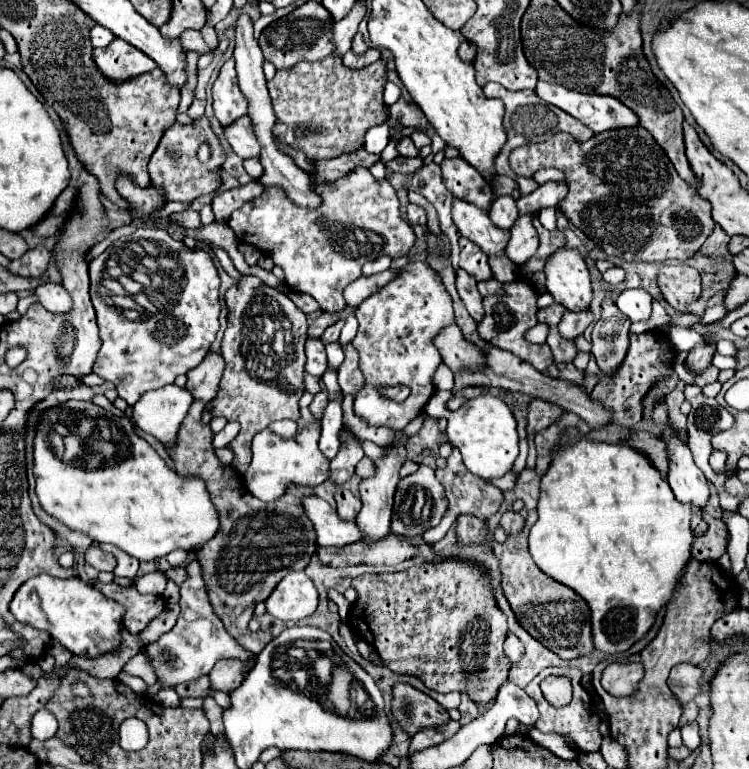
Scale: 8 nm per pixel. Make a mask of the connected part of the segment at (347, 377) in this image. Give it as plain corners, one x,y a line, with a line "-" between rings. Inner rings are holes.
343,345
345,361
339,367
339,387
343,393
355,395
363,387
363,375
359,371
359,355
351,345

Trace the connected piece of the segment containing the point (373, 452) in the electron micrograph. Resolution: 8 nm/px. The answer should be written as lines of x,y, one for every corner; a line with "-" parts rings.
359,441
359,445
363,447
363,451
365,451
365,455
369,457
369,459
383,459
383,447
379,447
379,445
375,445
373,441

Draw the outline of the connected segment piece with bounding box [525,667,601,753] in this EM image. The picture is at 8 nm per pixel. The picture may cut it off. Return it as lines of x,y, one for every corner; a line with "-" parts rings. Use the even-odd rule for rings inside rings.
547,667
543,669
527,687
527,695
533,697
539,705
539,713
541,717
537,719
535,723
535,729
543,731
543,733
557,733
557,735
569,735
569,739
575,743
575,749
581,751
581,753
587,753
587,751
599,751
601,747
601,733
599,733
600,716
597,711
593,709
591,704
591,697
589,693
581,687
581,669
577,667
-
547,675
569,675
571,681
573,681
573,699
569,705
565,707
553,707
551,703
547,703
547,699
543,699
543,693
539,689
539,683
547,677

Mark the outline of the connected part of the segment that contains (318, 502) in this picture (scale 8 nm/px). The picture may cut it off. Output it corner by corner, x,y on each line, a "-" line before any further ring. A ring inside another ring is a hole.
309,495
301,501
305,515
311,519
317,535
317,545
349,545
361,539
361,531
355,521
339,519
337,511
331,505
317,497

